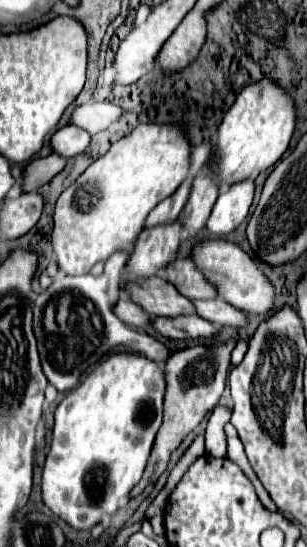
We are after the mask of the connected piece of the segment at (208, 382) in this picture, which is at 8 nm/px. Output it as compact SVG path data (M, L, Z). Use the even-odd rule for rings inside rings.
M234 342L218 344L218 346L194 346L186 348L180 352L174 352L166 360L166 394L164 394L164 422L158 430L148 466L144 470L142 480L136 484L132 490L132 496L142 494L142 490L148 484L154 484L158 476L166 470L170 462L170 454L184 442L184 438L204 420L204 416L218 404L224 384L226 384L226 374L230 368L230 352L234 348Z

